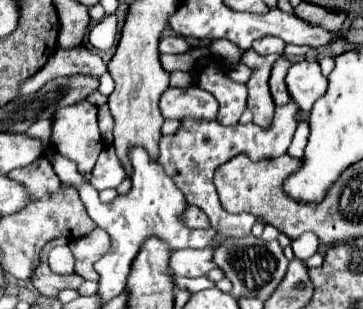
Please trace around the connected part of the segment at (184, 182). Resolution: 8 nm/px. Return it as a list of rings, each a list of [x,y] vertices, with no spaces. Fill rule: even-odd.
[[[288,103],[286,107],[276,107],[276,117],[270,129],[260,129],[256,125],[232,125],[224,127],[218,121],[192,121],[184,119],[182,129],[176,135],[168,135],[160,141],[160,165],[172,177],[176,187],[184,193],[186,201],[198,205],[208,217],[212,227],[216,227],[222,235],[250,235],[252,225],[258,221],[254,215],[230,215],[226,212],[219,200],[216,187],[212,183],[214,169],[240,153],[248,153],[252,161],[260,159],[274,159],[288,151],[290,141],[296,131],[296,103]]]

